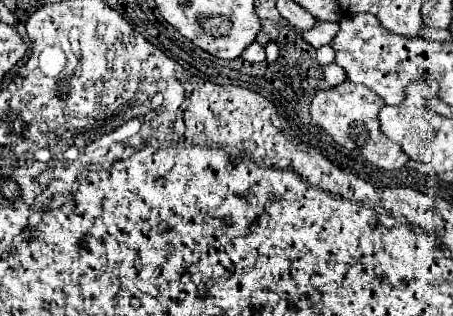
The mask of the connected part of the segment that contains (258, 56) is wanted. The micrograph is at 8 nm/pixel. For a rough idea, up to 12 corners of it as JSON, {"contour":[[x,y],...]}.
{"contour":[[258,42],[242,52],[242,58],[248,62],[266,60],[264,46]]}

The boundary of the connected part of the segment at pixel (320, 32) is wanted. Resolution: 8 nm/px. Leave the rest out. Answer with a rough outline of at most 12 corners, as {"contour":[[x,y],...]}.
{"contour":[[316,22],[302,38],[320,48],[338,32],[336,22]]}

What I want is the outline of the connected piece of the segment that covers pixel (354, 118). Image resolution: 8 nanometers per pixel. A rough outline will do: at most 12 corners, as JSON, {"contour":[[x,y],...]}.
{"contour":[[346,80],[310,114],[338,144],[378,168],[408,158],[380,130],[384,100]]}

